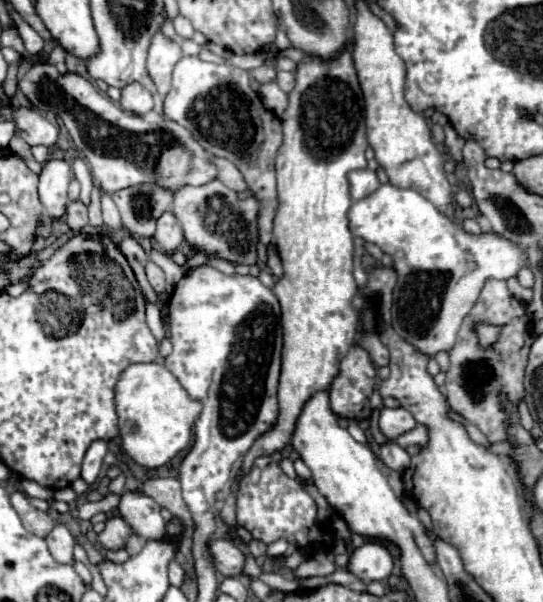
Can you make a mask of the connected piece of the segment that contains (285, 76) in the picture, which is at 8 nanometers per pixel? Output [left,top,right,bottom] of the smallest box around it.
[276,71,296,93]

